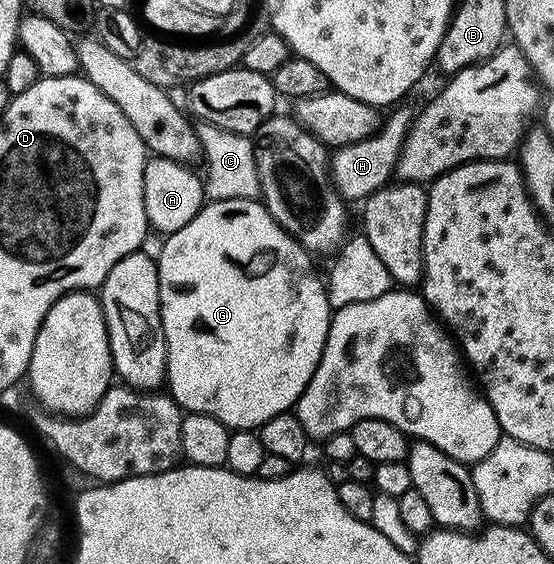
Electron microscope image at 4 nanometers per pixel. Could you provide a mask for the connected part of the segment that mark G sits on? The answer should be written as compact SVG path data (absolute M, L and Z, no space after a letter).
M257 200L206 201L197 215L183 228L164 239L162 254L155 259L159 272L159 296L161 297L161 331L165 334L167 348L167 390L173 395L182 411L209 414L230 431L257 430L272 417L292 411L299 396L307 388L311 376L321 359L327 340L331 309L326 294L326 283L317 279L313 271L314 259L304 250L296 238L278 224L264 205Z

